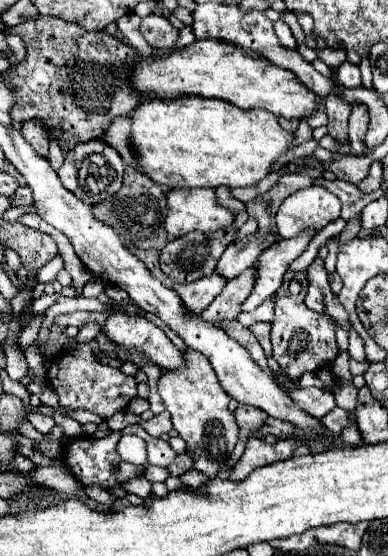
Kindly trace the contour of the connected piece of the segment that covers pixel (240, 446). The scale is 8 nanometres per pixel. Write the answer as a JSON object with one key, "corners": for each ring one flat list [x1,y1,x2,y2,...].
{"corners":[[238,405,236,413,234,413,238,425,240,425,240,433,238,443,236,444,228,465,233,466,244,453,248,437,256,431,256,427,260,427,260,423,268,417,264,415,264,411,260,411,258,407,250,407,250,405]]}

